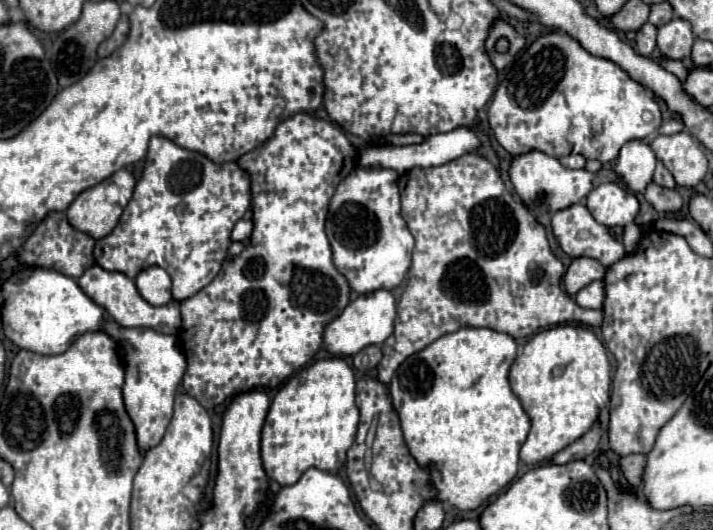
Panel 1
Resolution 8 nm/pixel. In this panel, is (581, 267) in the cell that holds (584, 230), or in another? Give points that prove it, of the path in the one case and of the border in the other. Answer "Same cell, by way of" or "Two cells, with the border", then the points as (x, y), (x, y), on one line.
Two cells, with the border (573, 259), (577, 257), (594, 258), (594, 260), (598, 260), (598, 262), (600, 262), (600, 264), (602, 264), (603, 267), (605, 267)

